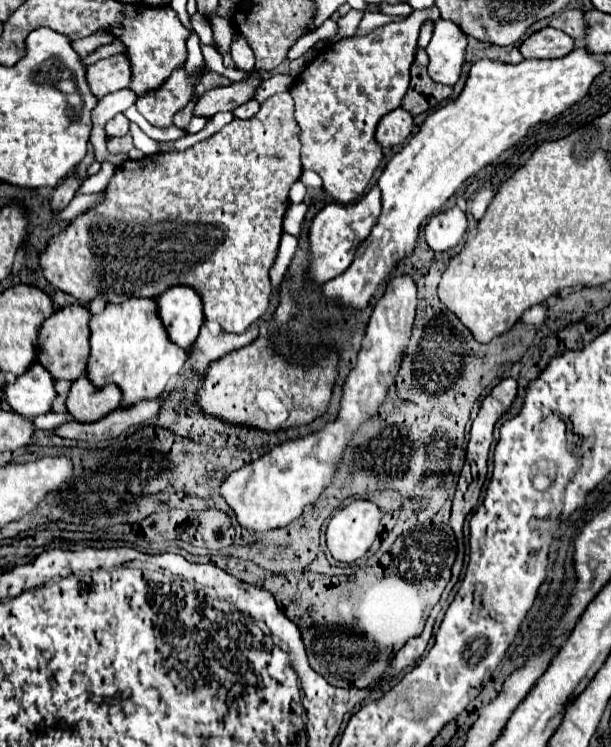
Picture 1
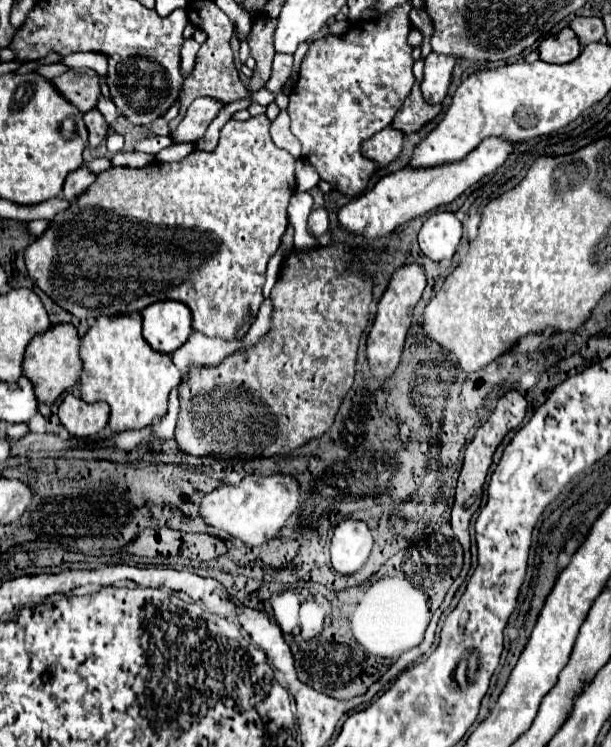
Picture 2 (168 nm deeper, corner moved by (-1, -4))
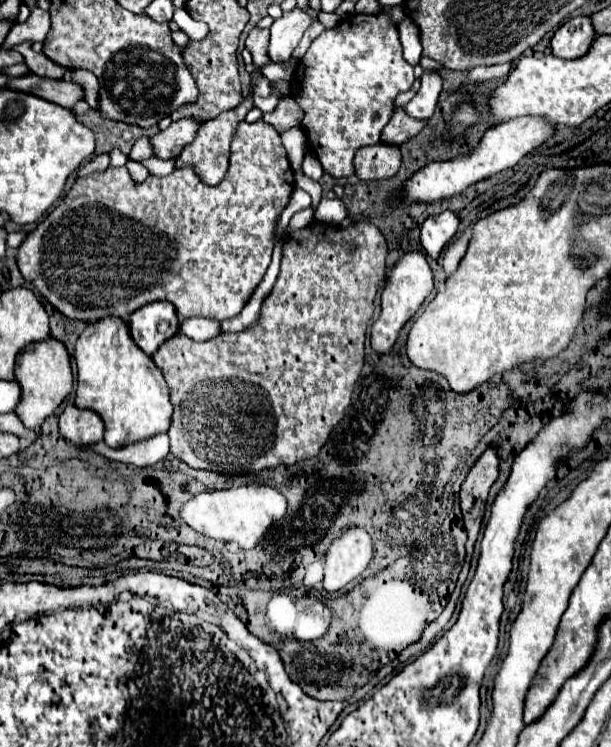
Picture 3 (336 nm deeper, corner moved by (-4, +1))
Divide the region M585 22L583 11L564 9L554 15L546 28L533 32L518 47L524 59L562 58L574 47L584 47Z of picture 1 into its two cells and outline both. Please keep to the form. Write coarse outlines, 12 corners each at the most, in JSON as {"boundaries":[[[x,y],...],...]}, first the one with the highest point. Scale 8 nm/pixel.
{"boundaries":[[[564,9],[548,26],[565,32],[584,47],[583,11]],[[546,26],[518,47],[524,59],[556,59],[575,42]]]}

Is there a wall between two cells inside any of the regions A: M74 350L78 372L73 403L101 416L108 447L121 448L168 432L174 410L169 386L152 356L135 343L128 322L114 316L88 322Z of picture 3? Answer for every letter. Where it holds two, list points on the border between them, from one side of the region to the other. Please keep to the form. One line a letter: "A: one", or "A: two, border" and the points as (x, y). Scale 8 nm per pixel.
A: one

